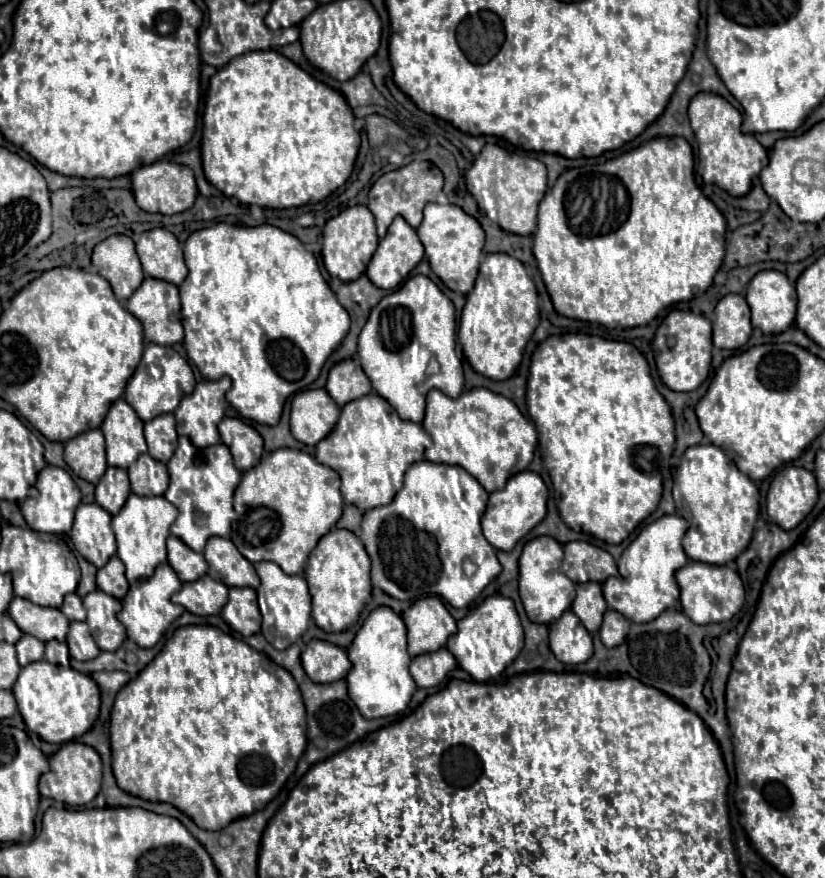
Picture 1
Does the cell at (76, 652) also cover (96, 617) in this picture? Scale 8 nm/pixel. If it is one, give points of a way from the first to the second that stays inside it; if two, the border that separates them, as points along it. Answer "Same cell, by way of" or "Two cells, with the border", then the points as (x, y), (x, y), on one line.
Two cells, with the border (85, 621), (89, 625), (89, 630), (91, 631), (91, 634), (93, 635), (93, 638), (95, 639), (97, 646), (102, 651)

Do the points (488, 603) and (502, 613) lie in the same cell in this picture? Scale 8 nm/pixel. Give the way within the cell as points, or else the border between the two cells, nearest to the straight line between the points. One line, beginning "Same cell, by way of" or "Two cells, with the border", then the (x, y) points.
Same cell, by way of (497, 605)

